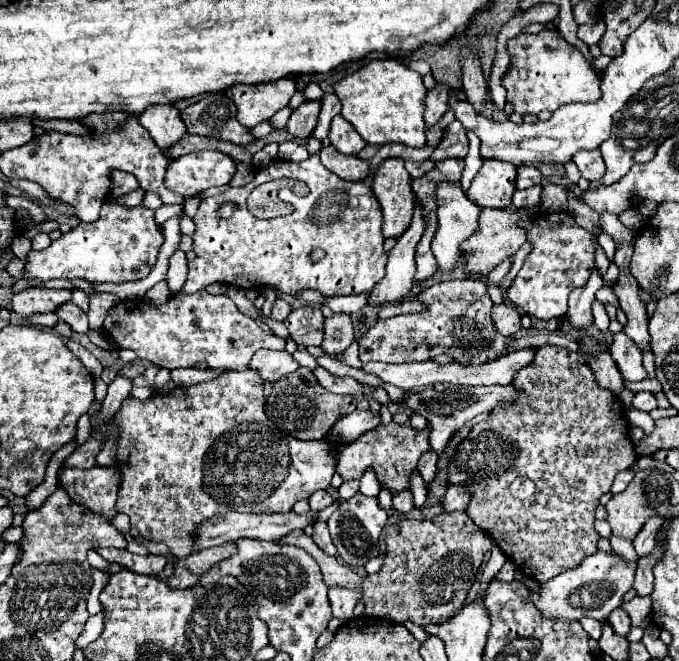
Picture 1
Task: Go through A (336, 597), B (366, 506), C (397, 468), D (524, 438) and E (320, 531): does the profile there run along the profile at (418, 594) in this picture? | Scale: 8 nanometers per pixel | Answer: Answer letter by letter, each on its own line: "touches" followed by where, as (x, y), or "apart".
A: touches (348, 588)
B: touches (346, 564)
C: apart
D: touches (479, 527)
E: touches (321, 548)

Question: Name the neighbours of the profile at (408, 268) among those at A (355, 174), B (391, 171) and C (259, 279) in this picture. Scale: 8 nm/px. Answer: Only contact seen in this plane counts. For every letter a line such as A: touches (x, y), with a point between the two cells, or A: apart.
A: apart
B: touches (410, 223)
C: touches (383, 276)

